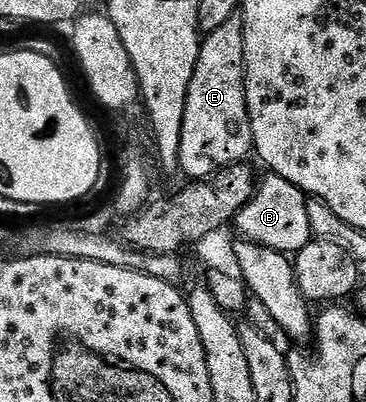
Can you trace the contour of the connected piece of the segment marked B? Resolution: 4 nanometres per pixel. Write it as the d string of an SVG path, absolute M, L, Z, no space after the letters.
M268 172L267 178L260 180L255 187L253 199L241 207L235 217L234 228L239 228L238 236L245 241L252 241L254 245L269 247L278 253L294 255L313 239L311 224L309 223L308 196L302 193L289 179L281 179L281 175Z

